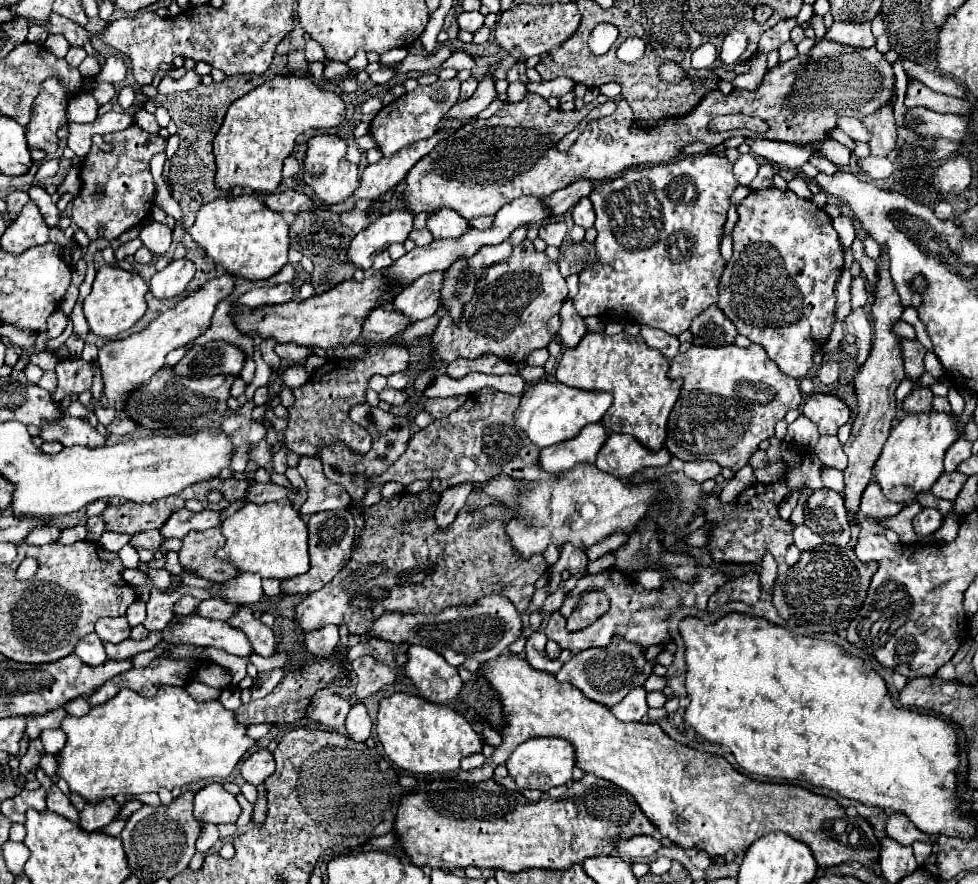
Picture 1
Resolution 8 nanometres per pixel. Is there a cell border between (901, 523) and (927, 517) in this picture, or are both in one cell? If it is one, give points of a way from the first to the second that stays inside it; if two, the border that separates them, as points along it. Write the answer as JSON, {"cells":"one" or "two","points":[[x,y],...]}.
{"cells":"two","points":[[920,537],[914,530],[912,520],[923,507]]}

